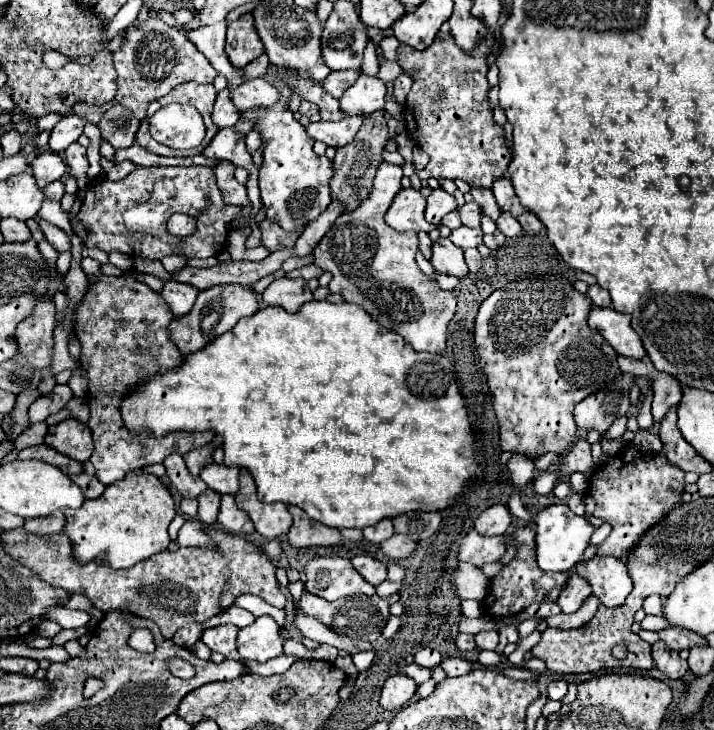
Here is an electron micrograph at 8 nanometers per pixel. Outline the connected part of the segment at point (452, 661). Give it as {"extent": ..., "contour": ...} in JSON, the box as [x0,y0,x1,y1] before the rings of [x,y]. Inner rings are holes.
{"extent":[443,658,473,676],"contour":[[[445,658],[443,662],[443,670],[449,674],[449,676],[459,676],[459,674],[467,674],[469,670],[473,670],[473,662],[465,660],[465,658]]]}

